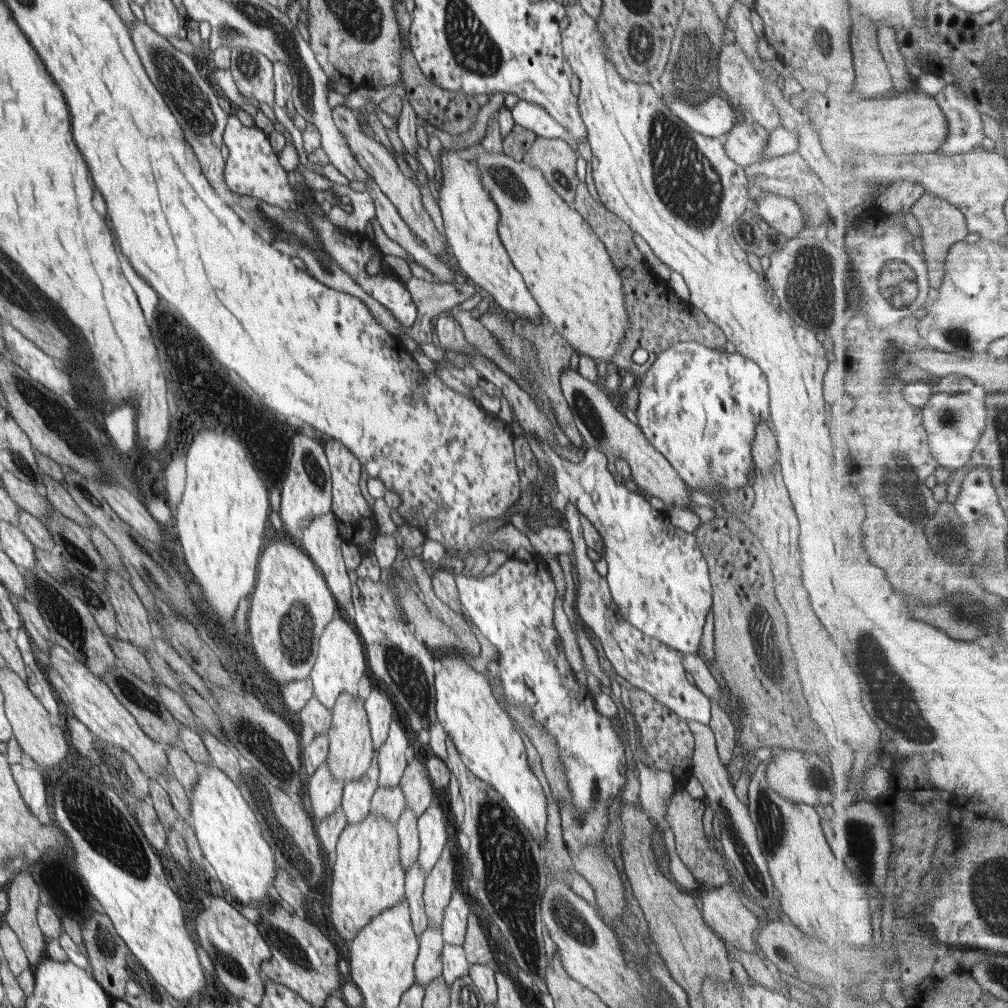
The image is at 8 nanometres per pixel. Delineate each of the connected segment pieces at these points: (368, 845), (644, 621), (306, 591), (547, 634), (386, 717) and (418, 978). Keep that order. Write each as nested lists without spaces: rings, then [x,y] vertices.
[[[372,813],[365,821],[351,825],[341,832],[336,847],[336,860],[332,867],[332,884],[330,884],[330,920],[336,928],[336,934],[350,942],[357,932],[366,926],[376,915],[396,906],[405,897],[405,870],[400,862],[400,837],[397,824],[385,819],[385,816]]]
[[[533,434],[533,437],[535,442],[532,441],[531,447],[533,448],[535,457],[539,462],[546,464],[546,468],[549,470],[552,480],[557,486],[557,493],[555,494],[556,498],[553,498],[552,505],[555,506],[556,502],[567,502],[567,504],[570,502],[570,504],[574,504],[577,510],[580,510],[580,513],[590,520],[590,523],[602,538],[605,545],[605,552],[602,554],[602,559],[608,562],[608,573],[605,578],[609,584],[609,589],[614,602],[617,604],[618,610],[621,613],[622,622],[632,625],[648,637],[671,646],[674,650],[679,650],[684,655],[698,652],[704,630],[704,622],[706,622],[706,616],[708,616],[708,612],[710,612],[710,608],[713,605],[713,590],[709,579],[708,564],[699,549],[695,534],[688,534],[688,532],[684,532],[684,530],[680,530],[680,528],[675,528],[670,523],[668,513],[652,508],[649,498],[645,494],[634,494],[630,492],[627,487],[620,484],[620,481],[610,473],[610,470],[608,470],[608,457],[604,451],[599,451],[596,447],[584,448],[584,460],[582,462],[571,462],[570,460],[564,459],[556,454],[547,440],[542,440],[539,436],[535,436],[535,434]]]
[[[280,534],[280,542],[265,546],[260,554],[257,569],[257,583],[250,594],[248,612],[248,632],[252,640],[252,648],[260,664],[276,682],[284,686],[291,680],[302,680],[309,677],[317,658],[318,640],[328,622],[338,612],[337,600],[328,588],[326,579],[314,562],[295,540]]]
[[[533,555],[533,560],[523,562],[511,558],[499,568],[496,574],[478,578],[467,578],[452,568],[444,568],[452,574],[459,590],[461,606],[468,612],[478,630],[492,643],[500,654],[499,670],[501,682],[509,704],[522,706],[531,710],[531,718],[535,724],[545,728],[553,736],[557,746],[557,754],[563,766],[563,773],[568,783],[569,801],[562,801],[559,806],[562,836],[565,844],[575,852],[581,852],[587,844],[597,846],[604,840],[608,826],[608,806],[619,800],[622,787],[627,784],[627,763],[624,745],[617,733],[613,720],[596,710],[593,694],[581,688],[576,673],[570,667],[564,644],[554,628],[554,605],[556,585],[549,574],[547,564],[541,556]]]
[[[374,685],[364,700],[364,708],[368,713],[373,745],[378,749],[389,735],[391,720],[397,712],[395,704],[386,692]]]
[[[430,925],[419,936],[419,953],[414,963],[414,984],[428,985],[442,975],[441,952],[445,944],[441,926]]]

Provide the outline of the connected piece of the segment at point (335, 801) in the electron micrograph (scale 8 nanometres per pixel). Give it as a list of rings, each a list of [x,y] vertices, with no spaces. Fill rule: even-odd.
[[[326,761],[316,769],[314,774],[310,775],[306,790],[310,796],[312,810],[314,810],[315,817],[312,819],[315,824],[330,816],[341,806],[345,782],[344,780],[336,780],[332,776]]]

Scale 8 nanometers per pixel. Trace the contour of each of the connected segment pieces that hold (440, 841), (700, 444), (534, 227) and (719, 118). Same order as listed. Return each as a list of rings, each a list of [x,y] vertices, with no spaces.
[[[437,796],[433,797],[430,806],[419,816],[417,829],[420,852],[416,863],[420,863],[426,876],[440,859],[440,854],[448,843],[444,806]]]
[[[681,341],[658,356],[638,388],[639,403],[635,414],[640,430],[694,491],[724,496],[752,482],[755,468],[751,448],[755,428],[770,416],[768,381],[756,362],[740,353],[708,348],[698,341]]]
[[[484,149],[481,154],[477,154],[476,164],[481,170],[481,181],[501,214],[498,234],[502,244],[516,270],[522,275],[530,294],[536,299],[543,316],[547,317],[561,337],[578,350],[579,354],[586,354],[597,362],[612,361],[619,344],[625,339],[629,314],[624,305],[622,277],[605,244],[600,242],[600,237],[588,221],[548,185],[537,167],[516,162],[505,152],[494,154]]]
[[[664,94],[660,98],[678,118],[704,136],[722,139],[738,123],[737,110],[731,102],[716,95],[699,104],[686,104],[674,98],[666,99]]]

